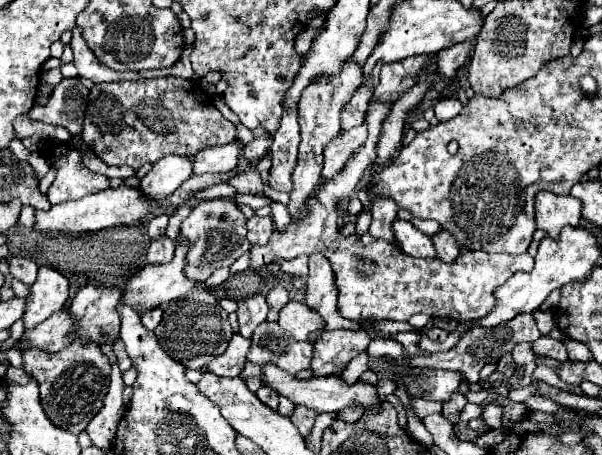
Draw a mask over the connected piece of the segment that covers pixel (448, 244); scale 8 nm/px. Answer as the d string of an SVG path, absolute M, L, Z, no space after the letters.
M439 230L437 234L431 236L431 240L433 240L433 246L437 250L437 256L443 262L451 262L459 256L459 242L447 230Z

